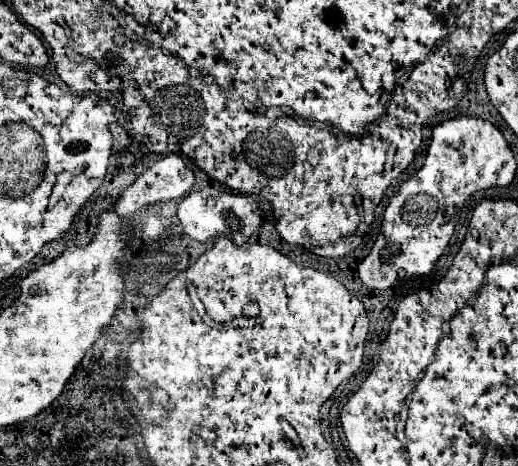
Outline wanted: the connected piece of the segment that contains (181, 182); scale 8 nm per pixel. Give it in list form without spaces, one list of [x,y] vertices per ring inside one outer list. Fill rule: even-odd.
[[[166,154],[162,160],[158,160],[154,166],[150,166],[144,174],[136,178],[136,182],[122,192],[122,196],[116,202],[116,212],[124,218],[132,218],[136,212],[140,212],[146,204],[162,202],[162,200],[182,200],[196,184],[196,174],[180,154]]]

